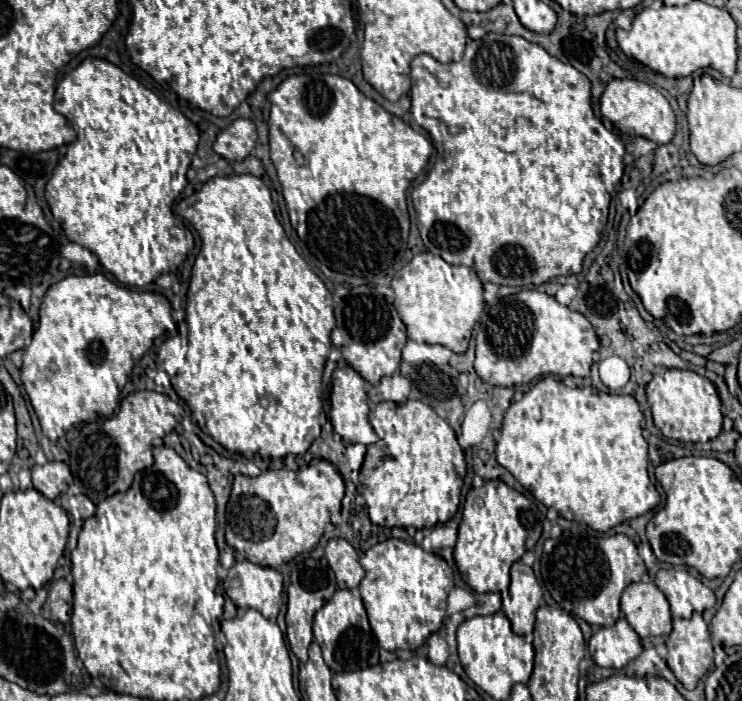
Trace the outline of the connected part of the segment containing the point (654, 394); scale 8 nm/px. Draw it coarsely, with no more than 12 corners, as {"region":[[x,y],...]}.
{"region":[[660,369],[646,385],[654,425],[712,441],[722,401],[710,379]]}

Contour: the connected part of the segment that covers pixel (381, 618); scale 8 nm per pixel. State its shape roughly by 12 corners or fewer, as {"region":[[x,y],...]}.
{"region":[[386,539],[358,589],[380,647],[414,651],[446,619],[454,571]]}

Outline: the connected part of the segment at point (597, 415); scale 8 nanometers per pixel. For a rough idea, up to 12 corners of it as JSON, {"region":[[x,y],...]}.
{"region":[[540,379],[496,460],[608,531],[660,503],[632,395]]}

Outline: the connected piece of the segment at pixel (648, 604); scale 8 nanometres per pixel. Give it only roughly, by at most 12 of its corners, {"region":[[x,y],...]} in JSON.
{"region":[[630,583],[620,609],[642,641],[672,631],[670,605],[654,583]]}

